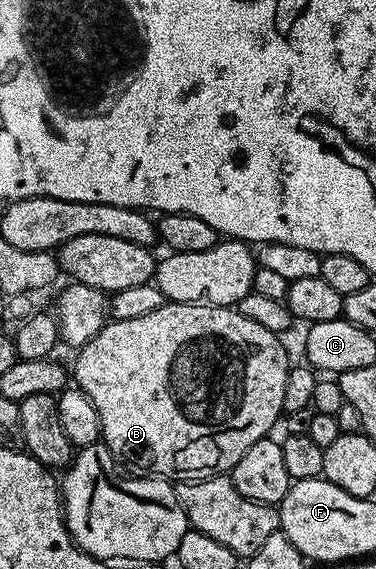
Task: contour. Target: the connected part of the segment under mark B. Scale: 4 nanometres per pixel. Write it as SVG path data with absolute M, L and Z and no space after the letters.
M166 302L151 314L142 314L142 318L112 320L105 324L97 336L90 338L90 342L86 342L86 346L75 353L74 384L75 387L82 389L86 398L90 398L90 402L94 402L94 410L98 410L100 419L102 443L112 451L113 457L133 464L137 468L135 470L137 473L163 478L169 482L209 480L211 476L231 473L238 458L242 458L242 454L246 454L246 450L250 450L254 442L265 439L271 433L268 431L281 419L290 361L287 350L280 345L280 340L281 337L277 333L266 330L266 326L258 326L258 322L250 322L250 318L246 318L235 307L216 308L213 304Z

